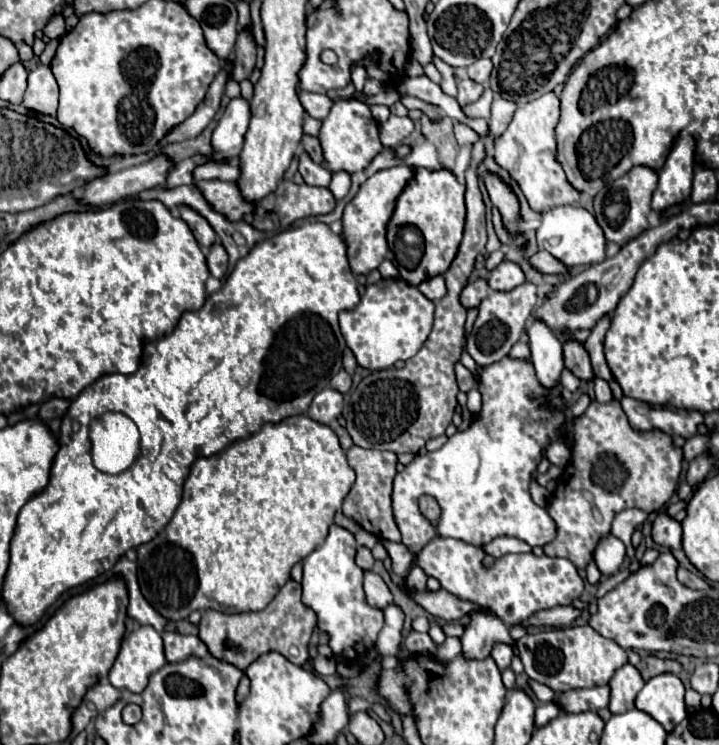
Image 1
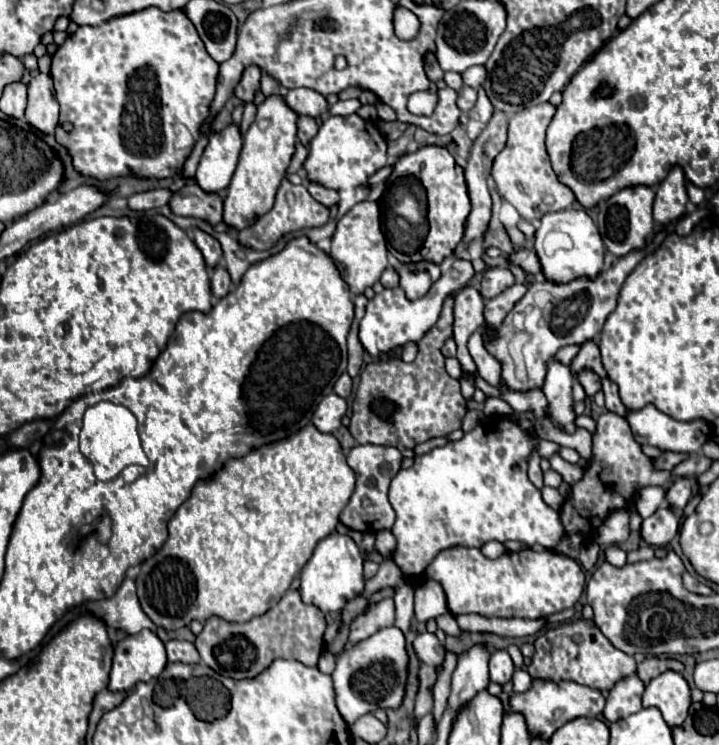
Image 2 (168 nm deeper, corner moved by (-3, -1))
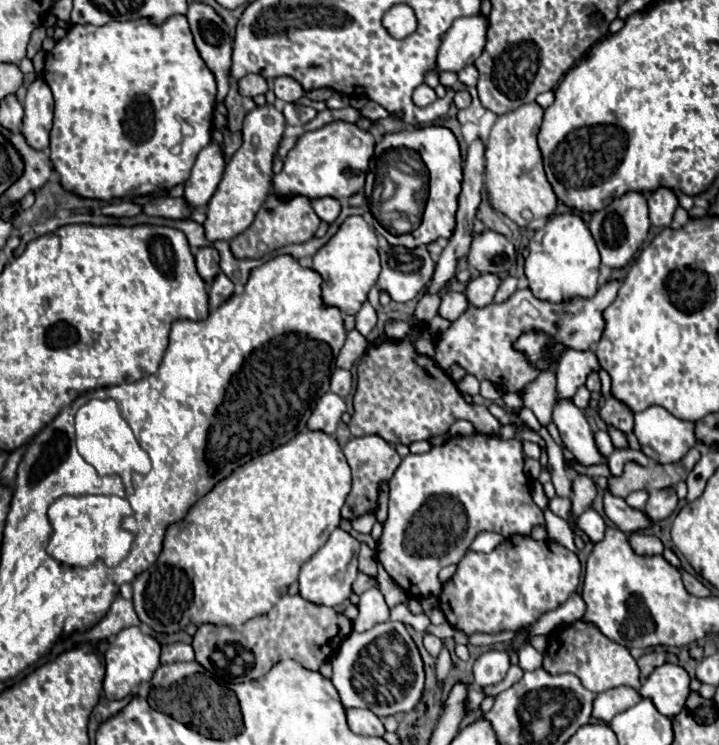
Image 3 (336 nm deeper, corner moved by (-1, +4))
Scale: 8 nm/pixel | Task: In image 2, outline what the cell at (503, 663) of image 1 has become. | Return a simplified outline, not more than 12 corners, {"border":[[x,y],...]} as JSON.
{"border":[[508,650],[490,656],[490,680],[506,684],[514,674]]}

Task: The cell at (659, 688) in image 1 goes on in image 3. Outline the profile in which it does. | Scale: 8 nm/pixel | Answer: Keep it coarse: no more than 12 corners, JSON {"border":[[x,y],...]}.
{"border":[[664,663],[640,687],[662,715],[674,717],[688,699],[690,677]]}

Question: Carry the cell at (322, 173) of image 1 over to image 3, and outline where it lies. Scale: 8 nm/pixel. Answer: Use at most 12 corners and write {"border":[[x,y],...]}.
{"border":[[332,197],[314,199],[318,219],[332,225],[340,215],[340,203]]}

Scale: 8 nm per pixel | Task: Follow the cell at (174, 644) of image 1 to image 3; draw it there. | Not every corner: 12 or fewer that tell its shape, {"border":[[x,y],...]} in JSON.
{"border":[[184,643],[164,645],[160,663],[194,661],[194,649]]}

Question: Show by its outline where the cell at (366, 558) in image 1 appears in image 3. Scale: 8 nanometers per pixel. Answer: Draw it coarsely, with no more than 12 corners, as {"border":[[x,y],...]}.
{"border":[[360,515],[352,527],[360,533],[370,533],[376,515]]}

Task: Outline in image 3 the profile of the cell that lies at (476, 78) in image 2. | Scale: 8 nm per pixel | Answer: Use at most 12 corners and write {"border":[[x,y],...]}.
{"border":[[474,65],[464,67],[458,79],[466,87],[478,83],[478,69]]}

